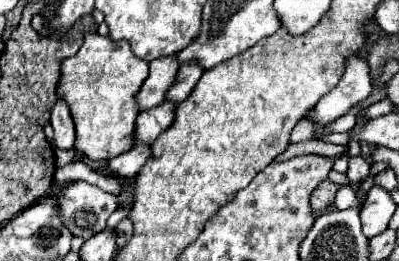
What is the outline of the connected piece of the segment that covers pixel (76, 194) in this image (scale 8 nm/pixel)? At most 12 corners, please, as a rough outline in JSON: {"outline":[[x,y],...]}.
{"outline":[[86,181],[60,193],[72,235],[90,239],[106,229],[118,197]]}

